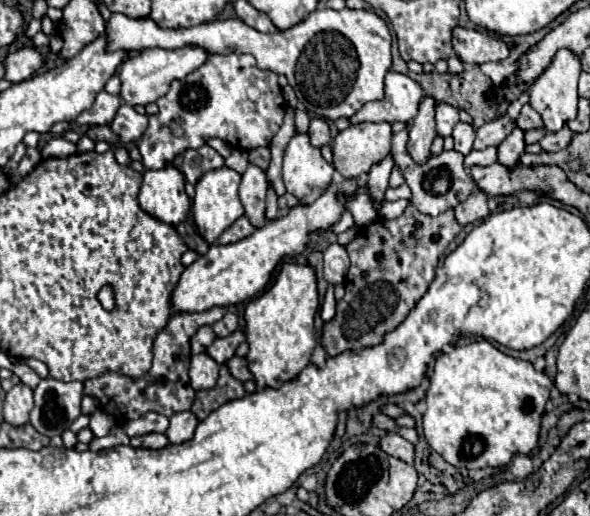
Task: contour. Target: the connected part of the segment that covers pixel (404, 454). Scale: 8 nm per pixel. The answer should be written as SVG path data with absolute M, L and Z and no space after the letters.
M388 432L386 436L382 436L380 438L380 448L386 454L390 454L394 458L400 458L400 460L404 460L408 464L412 464L412 460L414 460L414 444L410 444L408 440L404 440L396 432Z

